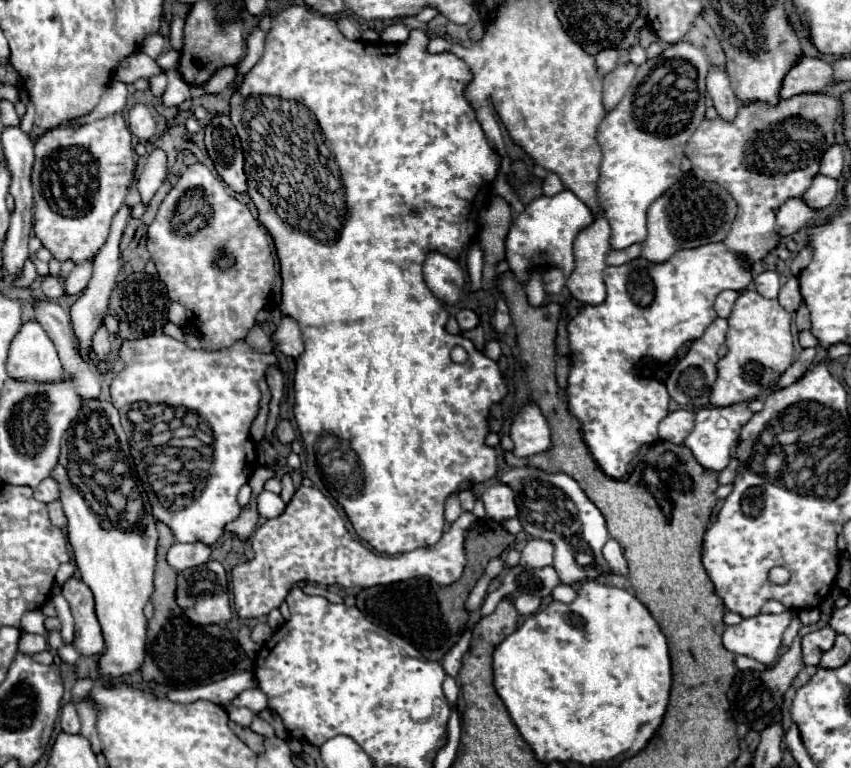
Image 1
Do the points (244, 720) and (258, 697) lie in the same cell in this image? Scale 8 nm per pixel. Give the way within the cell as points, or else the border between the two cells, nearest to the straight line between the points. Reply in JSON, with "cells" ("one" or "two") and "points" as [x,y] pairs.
{"cells":"two","points":[[228,707],[245,707],[249,708],[249,710],[252,710],[255,713]]}

